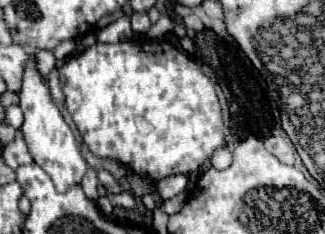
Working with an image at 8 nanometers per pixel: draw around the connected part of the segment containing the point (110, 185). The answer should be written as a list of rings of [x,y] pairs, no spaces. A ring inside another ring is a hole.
[[[99,170],[97,172],[97,176],[99,176],[99,182],[105,186],[105,190],[109,192],[109,194],[119,194],[121,192],[121,186],[119,186],[119,182],[109,174],[109,172],[105,172],[105,170]]]

